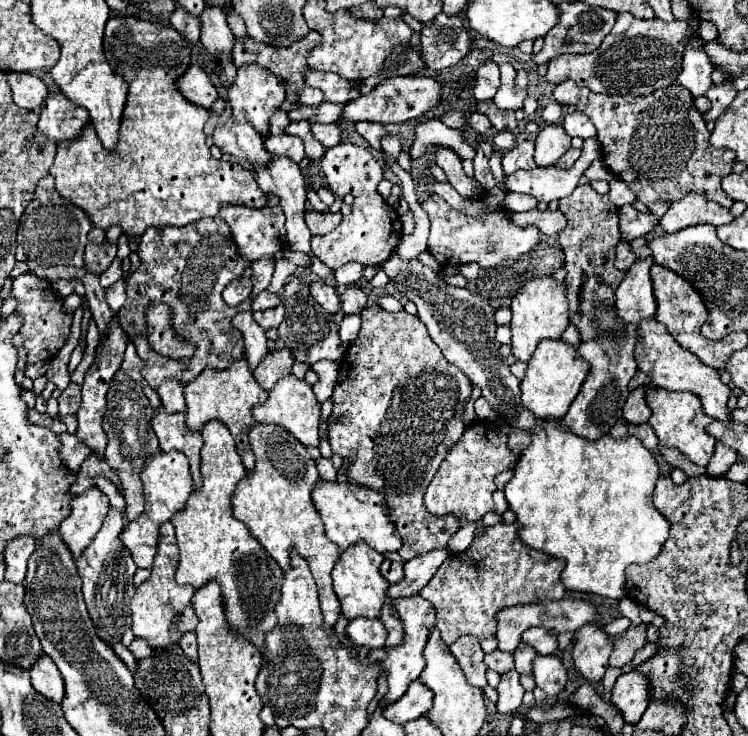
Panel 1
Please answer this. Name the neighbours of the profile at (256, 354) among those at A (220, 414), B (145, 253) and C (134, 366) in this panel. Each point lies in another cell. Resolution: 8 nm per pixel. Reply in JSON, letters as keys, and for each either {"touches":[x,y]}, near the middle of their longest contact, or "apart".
{"A":{"touches":[247,365]},"B":{"touches":[239,330]},"C":"apart"}

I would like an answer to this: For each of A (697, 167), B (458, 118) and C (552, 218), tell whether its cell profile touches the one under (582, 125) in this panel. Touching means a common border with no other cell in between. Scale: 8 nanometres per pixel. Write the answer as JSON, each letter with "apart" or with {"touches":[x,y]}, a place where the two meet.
{"A":{"touches":[589,120]},"B":"apart","C":"apart"}

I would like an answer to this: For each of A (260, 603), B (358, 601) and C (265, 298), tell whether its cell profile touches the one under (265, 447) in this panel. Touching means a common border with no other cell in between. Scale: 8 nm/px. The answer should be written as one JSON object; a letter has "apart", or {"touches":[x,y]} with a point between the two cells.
{"A":{"touches":[247,527]},"B":{"touches":[332,583]},"C":"apart"}

